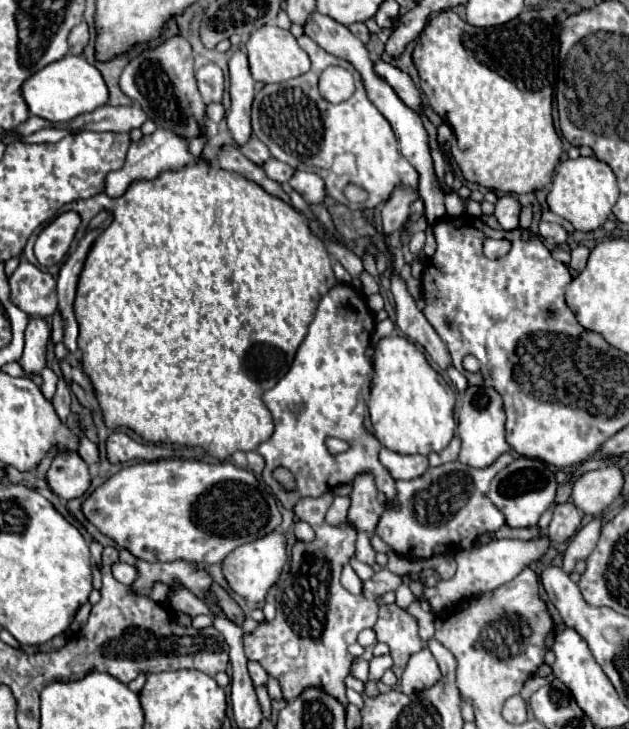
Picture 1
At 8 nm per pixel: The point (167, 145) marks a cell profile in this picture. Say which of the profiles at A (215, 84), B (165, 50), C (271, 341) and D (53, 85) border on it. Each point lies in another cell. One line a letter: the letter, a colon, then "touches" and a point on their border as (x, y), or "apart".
A: apart
B: touches (174, 132)
C: touches (149, 179)
D: apart

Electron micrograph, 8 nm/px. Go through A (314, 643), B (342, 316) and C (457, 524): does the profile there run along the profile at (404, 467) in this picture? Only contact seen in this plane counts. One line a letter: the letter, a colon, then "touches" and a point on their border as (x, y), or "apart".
A: apart
B: touches (384, 466)
C: touches (413, 478)

